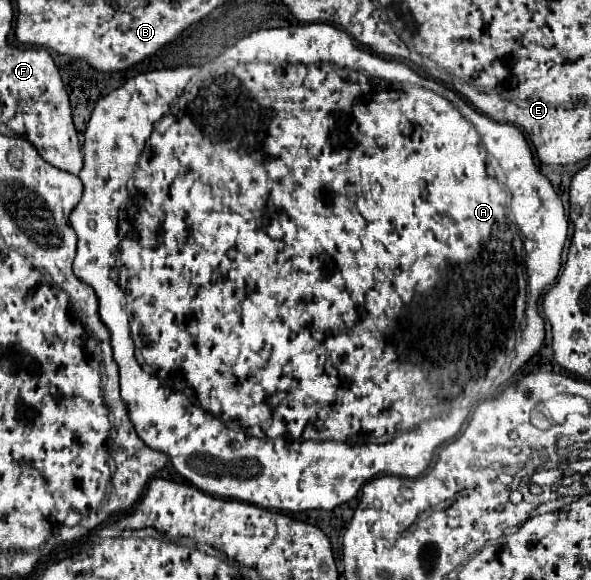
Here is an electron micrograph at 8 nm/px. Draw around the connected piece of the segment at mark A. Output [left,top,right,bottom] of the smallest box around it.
[71,23,569,513]

